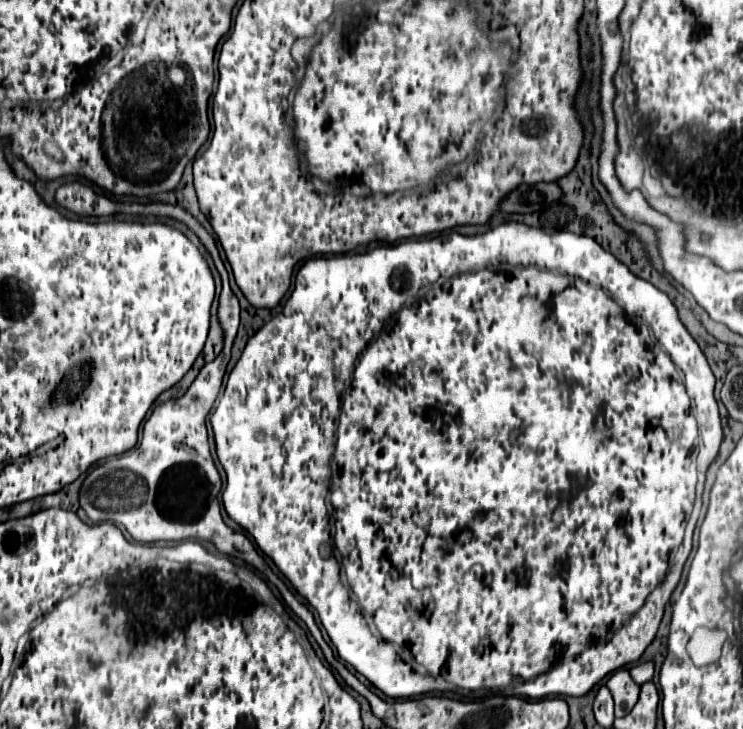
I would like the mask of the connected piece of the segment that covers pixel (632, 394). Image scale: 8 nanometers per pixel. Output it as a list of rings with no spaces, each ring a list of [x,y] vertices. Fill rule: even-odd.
[[[506,222],[506,224],[500,224],[496,228],[490,228],[484,234],[474,234],[474,236],[444,232],[444,234],[438,234],[434,238],[428,238],[428,240],[404,240],[404,242],[396,242],[396,244],[378,246],[374,250],[360,252],[360,254],[310,258],[300,266],[300,270],[296,274],[294,290],[292,290],[290,298],[286,300],[282,312],[276,314],[270,322],[266,322],[248,340],[240,360],[236,362],[236,366],[232,368],[232,372],[228,376],[224,396],[218,398],[216,410],[210,416],[210,424],[214,428],[214,438],[216,438],[218,460],[224,466],[226,478],[228,478],[226,488],[222,492],[224,510],[230,514],[230,518],[236,524],[240,524],[256,540],[258,548],[274,560],[274,564],[292,582],[292,586],[298,590],[298,594],[302,594],[310,602],[310,606],[318,612],[320,622],[326,628],[332,644],[336,646],[338,656],[344,662],[348,662],[350,666],[354,666],[356,672],[360,672],[364,678],[368,678],[368,682],[374,684],[378,690],[382,690],[388,698],[410,698],[410,696],[418,696],[418,694],[424,694],[424,692],[430,692],[430,690],[452,690],[452,684],[458,686],[458,688],[464,688],[464,690],[482,690],[484,688],[484,690],[492,690],[492,692],[506,692],[506,694],[510,692],[510,696],[528,696],[528,698],[534,698],[534,700],[540,700],[540,698],[546,698],[546,696],[584,696],[608,672],[614,672],[614,670],[622,668],[624,664],[636,662],[642,656],[646,646],[654,640],[658,626],[660,626],[660,620],[662,620],[662,614],[664,614],[664,606],[666,606],[672,590],[676,588],[680,581],[684,564],[692,550],[693,532],[701,514],[701,512],[694,512],[696,500],[698,500],[698,511],[701,510],[703,504],[702,496],[698,496],[698,460],[700,460],[700,472],[704,472],[708,468],[708,464],[716,458],[723,438],[719,408],[716,400],[714,400],[714,382],[716,382],[714,374],[712,374],[702,350],[698,348],[696,340],[688,334],[688,330],[680,322],[676,306],[672,304],[672,300],[664,292],[660,292],[656,286],[652,286],[650,282],[634,276],[622,262],[618,262],[608,250],[604,250],[590,236],[582,236],[582,234],[574,234],[574,232],[548,234],[540,228],[532,228],[532,226],[526,226],[526,224],[520,224],[520,222]],[[330,514],[336,520],[334,522],[334,526],[336,526],[336,532],[334,532],[334,554],[336,554],[336,558],[332,555],[332,541],[328,540],[328,534],[330,534],[328,516]]]

